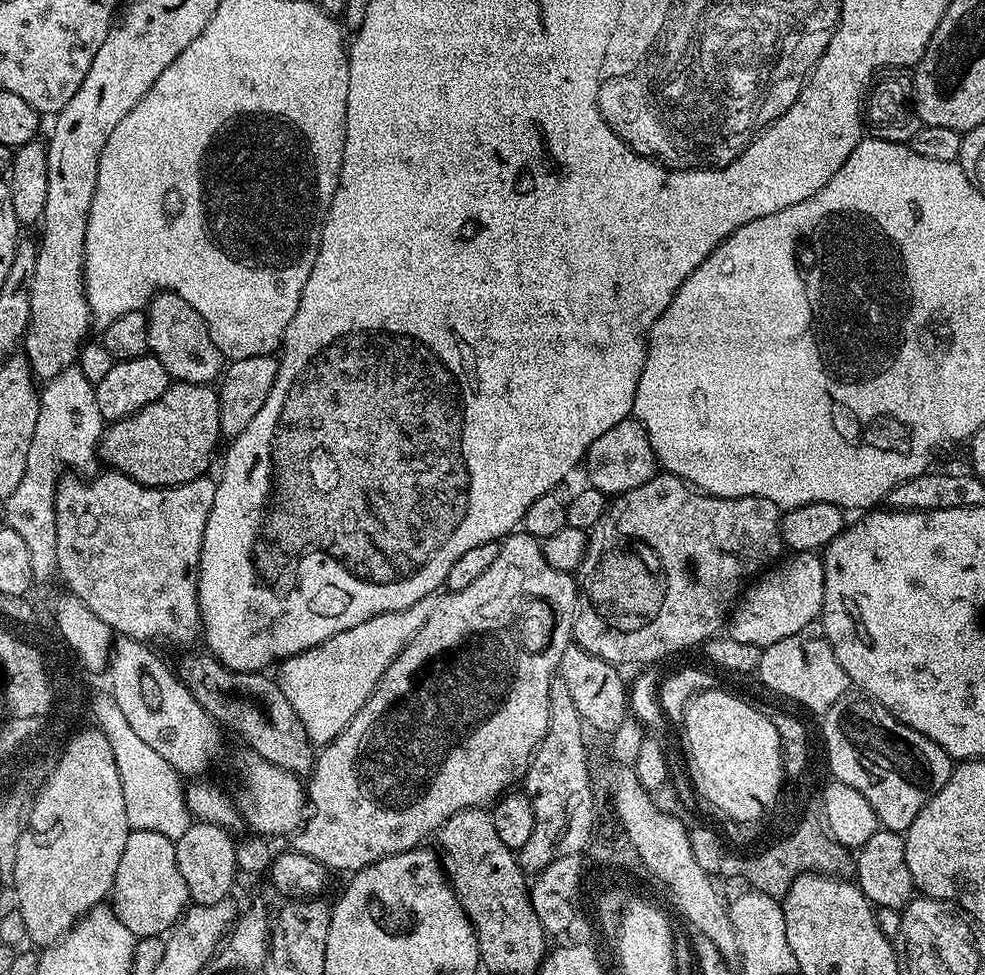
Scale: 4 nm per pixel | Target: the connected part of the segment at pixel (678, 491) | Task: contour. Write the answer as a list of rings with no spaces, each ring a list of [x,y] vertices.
[[[666,471],[650,477],[645,484],[634,490],[620,493],[609,503],[608,509],[602,514],[600,521],[588,532],[588,548],[585,550],[585,557],[582,558],[580,567],[574,572],[578,585],[576,625],[572,627],[575,643],[579,644],[581,648],[585,648],[590,654],[603,660],[609,660],[610,663],[617,666],[625,666],[624,664],[652,666],[656,664],[655,660],[660,660],[663,656],[670,655],[671,652],[680,652],[683,648],[694,647],[695,644],[696,647],[703,645],[705,640],[712,639],[725,627],[746,581],[781,559],[782,553],[785,551],[784,539],[780,536],[781,515],[782,509],[774,502],[770,502],[770,498],[743,496],[735,500],[734,498],[709,496],[707,492],[693,488],[682,478],[672,476]]]

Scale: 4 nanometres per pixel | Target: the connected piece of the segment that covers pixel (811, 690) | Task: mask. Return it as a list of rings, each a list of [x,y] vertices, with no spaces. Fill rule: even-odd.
[[[800,636],[782,638],[782,642],[774,642],[763,649],[760,653],[758,677],[770,691],[805,704],[812,712],[823,714],[833,702],[849,691],[850,681],[842,666],[838,666],[838,658],[834,658],[834,650],[827,640],[804,639]]]

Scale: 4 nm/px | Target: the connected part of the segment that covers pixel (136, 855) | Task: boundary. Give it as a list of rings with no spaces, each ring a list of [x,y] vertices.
[[[154,830],[129,831],[110,893],[110,907],[116,911],[122,926],[138,938],[163,937],[176,927],[189,904],[186,882],[178,870],[174,841],[162,834],[154,834]]]

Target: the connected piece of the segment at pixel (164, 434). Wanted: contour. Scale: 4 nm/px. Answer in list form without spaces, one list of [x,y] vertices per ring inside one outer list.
[[[169,383],[160,400],[150,402],[142,410],[121,420],[113,420],[104,429],[98,449],[99,459],[105,460],[109,469],[134,478],[144,488],[173,488],[188,484],[209,470],[208,463],[216,452],[216,443],[222,440],[218,422],[218,402],[220,397],[215,387],[206,384]]]

